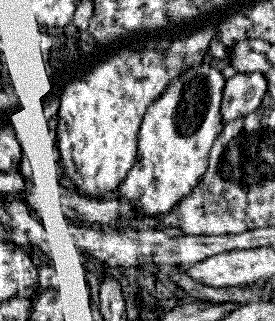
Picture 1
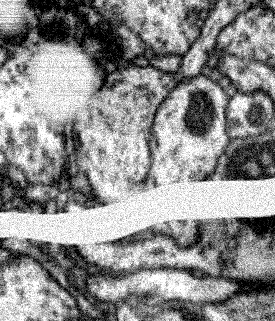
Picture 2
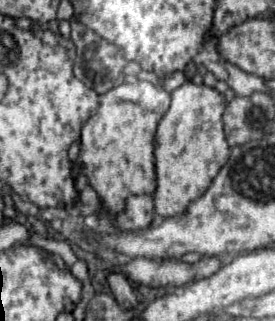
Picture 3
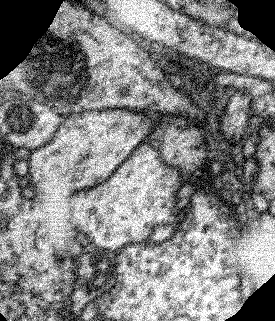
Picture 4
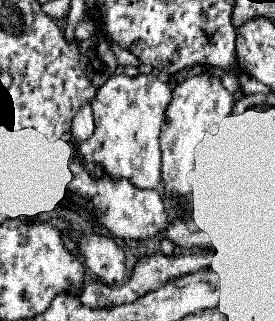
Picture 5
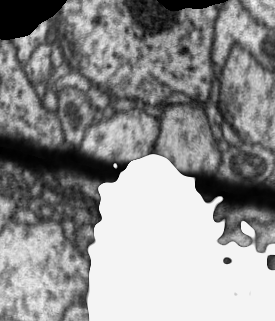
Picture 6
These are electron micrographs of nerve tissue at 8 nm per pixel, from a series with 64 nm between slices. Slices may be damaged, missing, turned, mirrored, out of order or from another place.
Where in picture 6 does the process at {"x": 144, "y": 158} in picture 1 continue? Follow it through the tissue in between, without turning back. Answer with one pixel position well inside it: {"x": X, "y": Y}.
{"x": 189, "y": 148}

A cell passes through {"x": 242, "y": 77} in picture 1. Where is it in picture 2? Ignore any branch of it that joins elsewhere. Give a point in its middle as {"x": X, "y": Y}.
{"x": 248, "y": 115}

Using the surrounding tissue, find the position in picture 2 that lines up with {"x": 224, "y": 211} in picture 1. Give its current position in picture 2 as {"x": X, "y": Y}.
{"x": 241, "y": 253}

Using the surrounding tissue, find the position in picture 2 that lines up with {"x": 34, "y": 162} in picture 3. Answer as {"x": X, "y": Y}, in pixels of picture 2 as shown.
{"x": 28, "y": 126}

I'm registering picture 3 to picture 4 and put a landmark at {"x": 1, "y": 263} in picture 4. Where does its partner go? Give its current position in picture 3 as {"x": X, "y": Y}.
{"x": 162, "y": 3}

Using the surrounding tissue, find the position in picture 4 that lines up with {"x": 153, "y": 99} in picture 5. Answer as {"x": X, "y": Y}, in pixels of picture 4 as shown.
{"x": 87, "y": 208}

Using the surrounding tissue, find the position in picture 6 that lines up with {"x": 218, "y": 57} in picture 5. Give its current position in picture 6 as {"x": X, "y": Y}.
{"x": 202, "y": 95}

